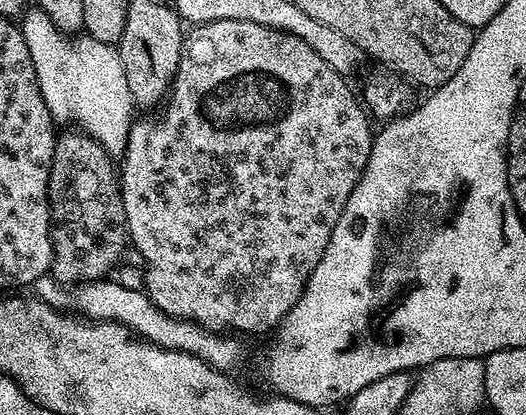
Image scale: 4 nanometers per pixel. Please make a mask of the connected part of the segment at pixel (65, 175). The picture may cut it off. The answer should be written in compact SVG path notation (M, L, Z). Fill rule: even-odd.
M73 132L66 133L63 137L61 134L54 142L52 167L46 192L50 197L50 216L54 224L50 231L50 241L54 245L52 273L62 283L68 281L87 283L103 280L109 274L106 272L121 259L122 248L127 248L128 245L126 212L122 202L120 177L110 154L96 139L92 139L90 134Z

